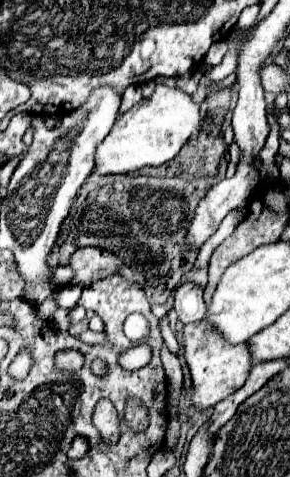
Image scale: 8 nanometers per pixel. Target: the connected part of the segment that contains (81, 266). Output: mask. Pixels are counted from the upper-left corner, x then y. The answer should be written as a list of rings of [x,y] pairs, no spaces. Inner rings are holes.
[[[85,246],[73,252],[69,266],[75,272],[69,284],[79,284],[85,288],[85,286],[91,286],[93,282],[105,280],[107,276],[115,274],[119,268],[125,266],[125,260],[117,258],[117,254],[113,254],[111,250]]]

